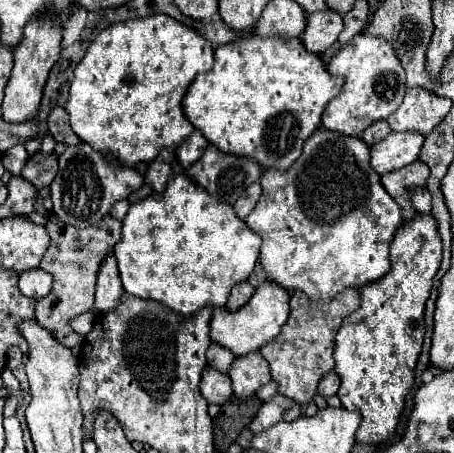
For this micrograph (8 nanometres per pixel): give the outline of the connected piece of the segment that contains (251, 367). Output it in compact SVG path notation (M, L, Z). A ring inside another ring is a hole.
M248 353L248 357L236 357L230 371L228 371L234 387L236 397L250 397L254 395L264 383L270 381L270 367L268 361L256 353Z

